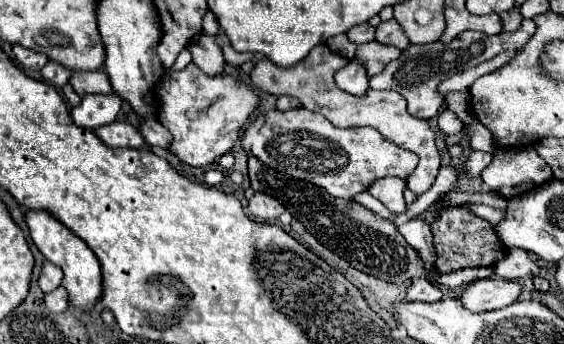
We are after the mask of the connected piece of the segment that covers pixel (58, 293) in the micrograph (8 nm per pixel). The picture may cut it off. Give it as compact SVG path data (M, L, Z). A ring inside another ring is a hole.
M59 286L53 292L45 294L43 304L45 304L45 308L49 312L65 312L69 308L69 294L67 294L67 290L63 286Z

